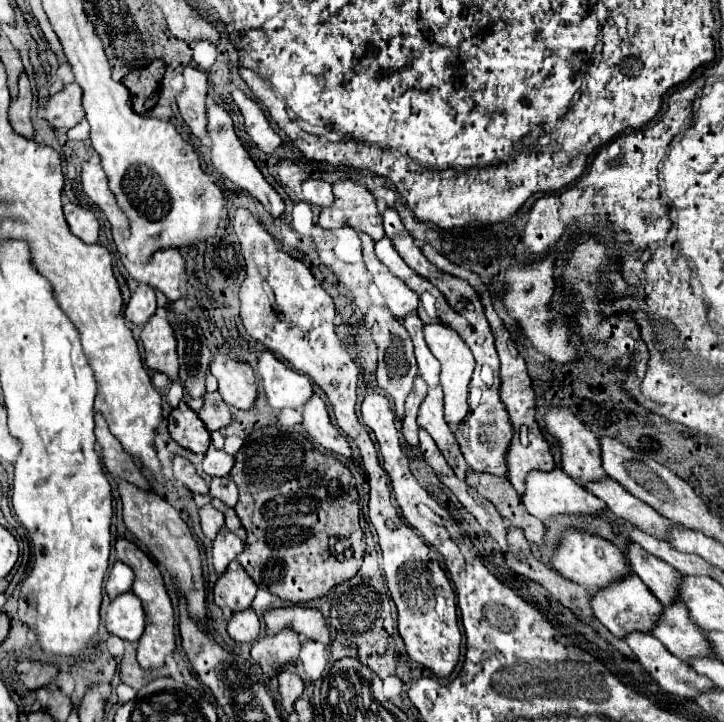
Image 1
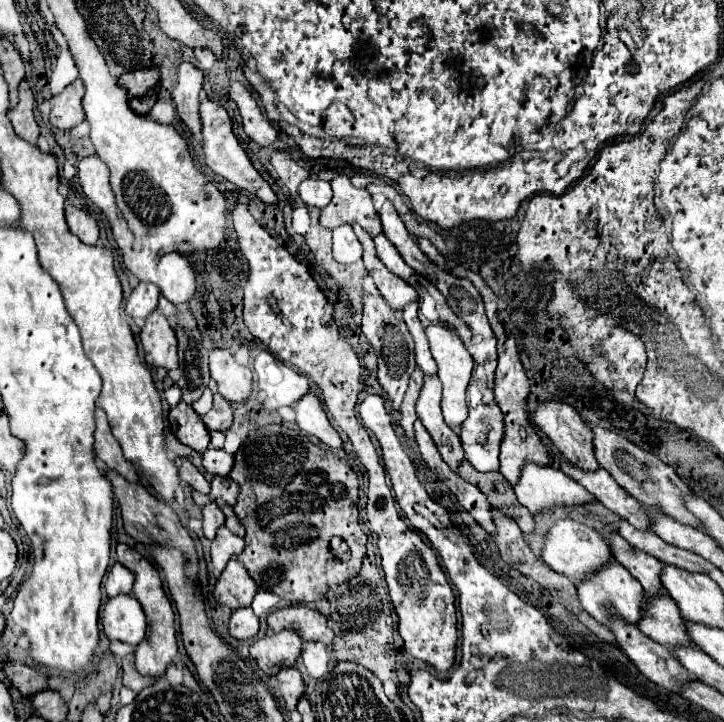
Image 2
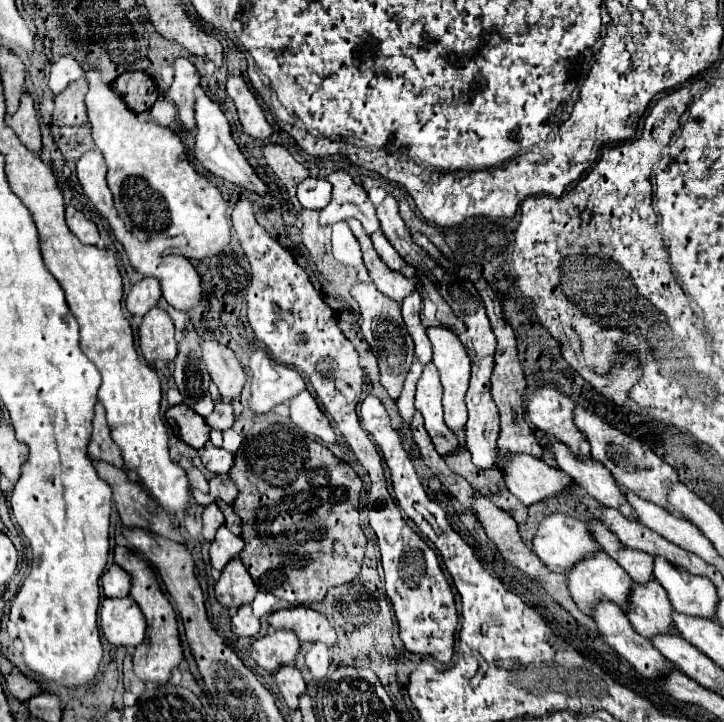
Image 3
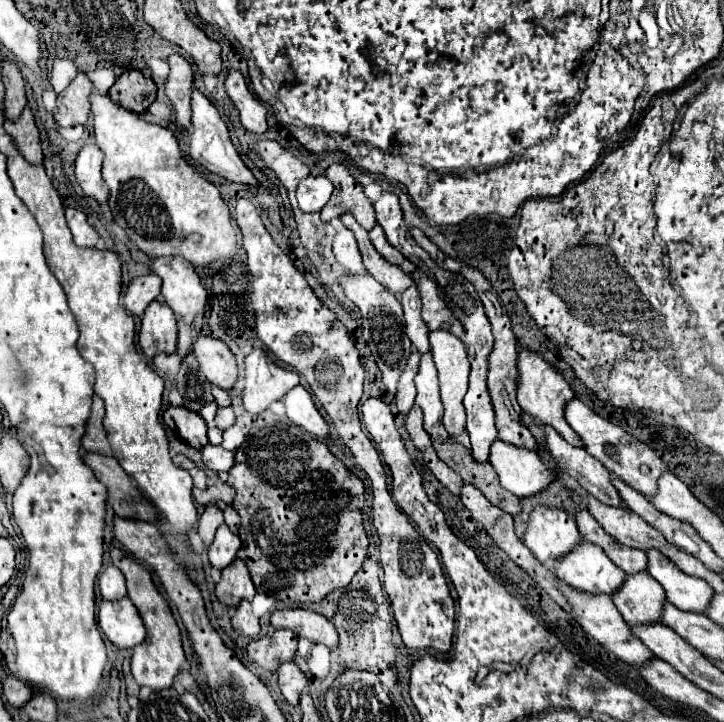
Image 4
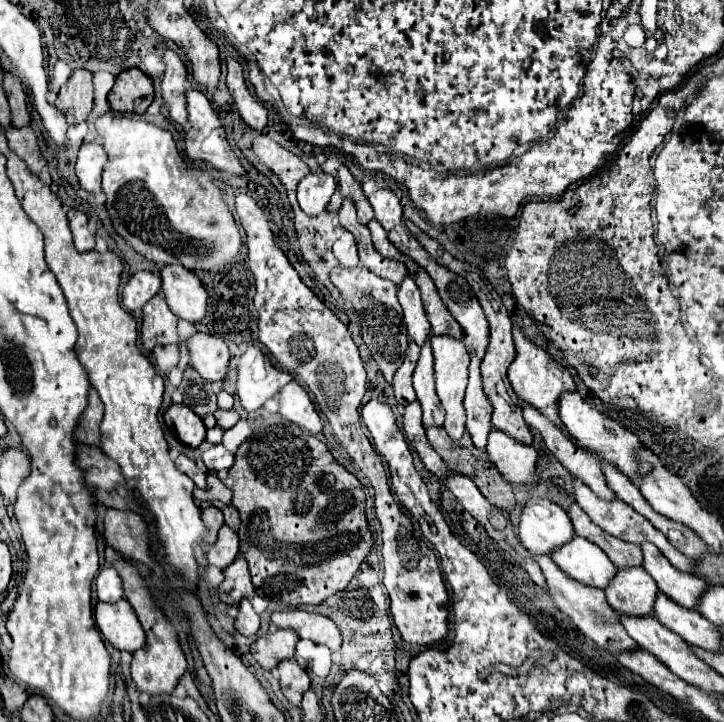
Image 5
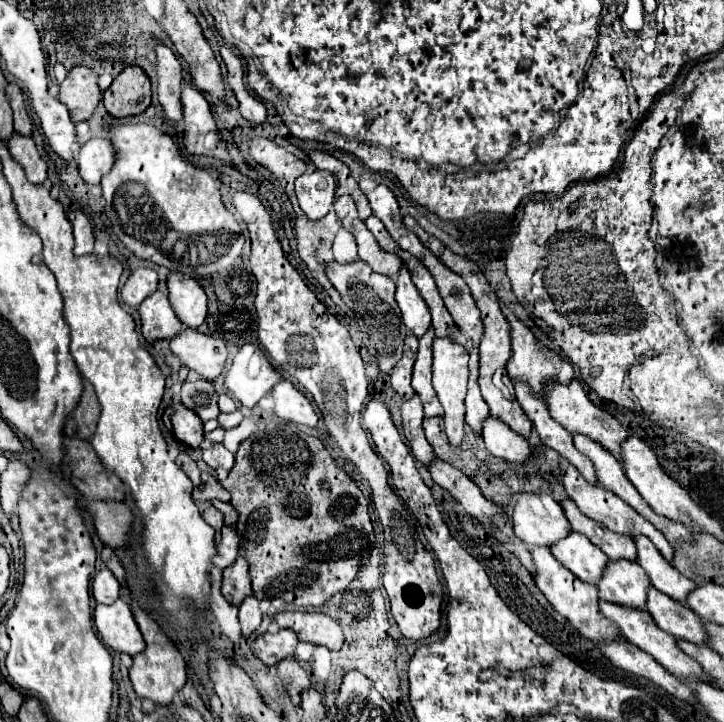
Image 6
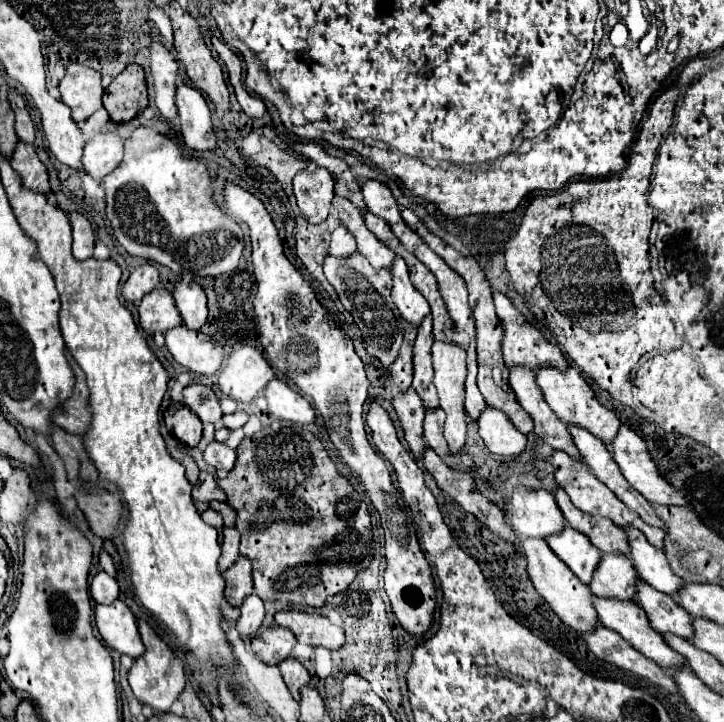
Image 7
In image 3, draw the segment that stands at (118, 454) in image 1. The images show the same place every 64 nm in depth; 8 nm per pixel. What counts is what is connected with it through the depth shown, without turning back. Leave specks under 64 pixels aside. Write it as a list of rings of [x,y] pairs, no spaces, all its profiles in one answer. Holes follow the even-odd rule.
[[[96,404],[94,432],[92,432],[92,440],[90,440],[90,446],[88,446],[88,456],[92,460],[104,460],[108,464],[118,464],[120,470],[128,472],[124,468],[124,462],[122,462],[122,456],[120,456],[120,448],[110,438],[110,430],[108,430],[108,424],[106,424],[106,412],[104,412],[102,404]]]

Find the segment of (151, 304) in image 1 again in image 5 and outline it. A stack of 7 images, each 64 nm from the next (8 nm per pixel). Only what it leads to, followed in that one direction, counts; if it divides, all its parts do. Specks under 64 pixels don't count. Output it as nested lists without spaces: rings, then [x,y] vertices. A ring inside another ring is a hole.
[[[136,272],[130,276],[124,292],[122,292],[122,304],[130,312],[140,312],[144,304],[160,292],[160,276],[154,272]]]

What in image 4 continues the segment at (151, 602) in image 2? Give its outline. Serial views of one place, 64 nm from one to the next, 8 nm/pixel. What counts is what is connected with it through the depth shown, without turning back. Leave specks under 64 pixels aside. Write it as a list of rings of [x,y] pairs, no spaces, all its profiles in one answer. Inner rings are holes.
[[[116,546],[110,550],[110,558],[112,558],[112,564],[116,568],[120,568],[122,574],[126,576],[128,598],[138,608],[138,612],[144,620],[144,626],[146,626],[146,640],[144,640],[144,644],[136,646],[134,654],[132,654],[132,676],[136,678],[136,682],[140,686],[150,686],[152,690],[170,688],[172,680],[176,678],[182,664],[186,662],[182,642],[180,642],[180,630],[172,616],[172,610],[168,606],[168,602],[162,598],[162,594],[156,590],[148,568],[138,564],[132,556],[128,556],[122,548],[116,548]]]

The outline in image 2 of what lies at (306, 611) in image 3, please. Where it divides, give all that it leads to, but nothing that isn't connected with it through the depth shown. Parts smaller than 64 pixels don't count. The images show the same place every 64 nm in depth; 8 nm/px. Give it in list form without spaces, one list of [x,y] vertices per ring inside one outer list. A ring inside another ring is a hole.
[[[288,606],[282,610],[274,610],[266,616],[268,628],[274,632],[280,630],[294,630],[306,642],[324,642],[332,644],[334,632],[328,626],[328,620],[318,610],[306,606]]]

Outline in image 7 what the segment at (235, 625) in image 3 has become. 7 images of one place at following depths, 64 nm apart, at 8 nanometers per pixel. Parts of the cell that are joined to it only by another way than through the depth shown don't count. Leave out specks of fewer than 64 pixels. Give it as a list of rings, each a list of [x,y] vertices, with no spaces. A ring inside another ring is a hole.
[[[250,594],[244,600],[244,604],[240,606],[240,610],[242,610],[242,614],[238,618],[240,634],[244,634],[244,636],[256,634],[262,620],[264,620],[264,604],[262,604],[262,600],[256,594]]]

